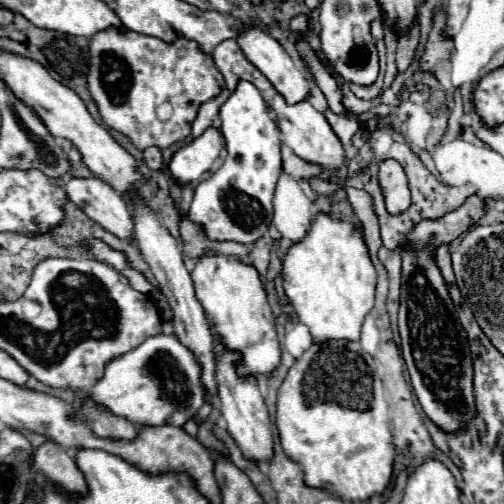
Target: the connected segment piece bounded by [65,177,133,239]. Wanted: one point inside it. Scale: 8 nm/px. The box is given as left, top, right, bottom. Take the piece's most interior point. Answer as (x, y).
(98, 199)

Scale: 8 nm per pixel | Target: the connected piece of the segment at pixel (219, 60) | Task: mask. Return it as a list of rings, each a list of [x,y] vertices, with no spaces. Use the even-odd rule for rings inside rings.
[[[235,39],[221,41],[213,49],[213,59],[215,59],[217,69],[225,77],[229,93],[235,91],[239,81],[249,81],[249,83],[253,83],[261,91],[273,89],[271,81],[259,69],[255,69],[255,65],[251,65],[247,61],[247,57],[243,57],[243,53],[239,53],[239,45],[235,45]]]

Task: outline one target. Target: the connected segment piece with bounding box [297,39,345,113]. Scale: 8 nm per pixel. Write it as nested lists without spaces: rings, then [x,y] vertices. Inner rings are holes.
[[[299,39],[299,43],[297,43],[297,51],[299,51],[301,57],[307,61],[307,65],[309,65],[311,73],[313,73],[313,79],[315,79],[315,83],[317,83],[317,87],[323,91],[323,95],[325,95],[327,101],[329,101],[331,111],[333,111],[333,113],[341,113],[341,111],[345,111],[343,101],[341,101],[341,99],[343,99],[341,89],[337,87],[337,83],[335,83],[333,75],[329,73],[329,69],[327,69],[317,57],[315,57],[315,53],[311,51],[311,47],[307,45],[305,39]]]

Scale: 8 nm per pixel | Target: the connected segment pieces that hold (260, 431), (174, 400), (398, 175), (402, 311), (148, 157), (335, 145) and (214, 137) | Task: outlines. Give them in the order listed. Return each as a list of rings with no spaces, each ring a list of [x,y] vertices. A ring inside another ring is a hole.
[[[217,333],[213,335],[213,343],[215,343],[215,349],[213,349],[215,361],[217,361],[215,381],[217,381],[217,395],[219,395],[219,409],[221,409],[221,415],[225,417],[225,421],[227,421],[227,429],[233,435],[233,439],[237,441],[237,445],[243,451],[245,457],[249,457],[253,461],[267,461],[267,457],[271,457],[273,435],[271,435],[269,413],[267,413],[265,401],[259,393],[257,379],[253,375],[241,377],[237,373],[237,365],[241,363],[243,355],[239,351],[227,349]]]
[[[153,335],[137,349],[113,359],[105,367],[103,379],[87,393],[95,393],[99,405],[107,405],[115,415],[127,417],[135,425],[183,425],[205,403],[201,385],[201,365],[195,355],[179,343],[175,335]]]
[[[393,159],[379,163],[379,183],[385,193],[385,203],[387,211],[397,215],[403,209],[409,209],[411,205],[411,195],[407,189],[407,179],[401,169],[401,165]]]
[[[473,195],[469,197],[459,209],[445,213],[439,219],[423,219],[419,221],[407,235],[401,245],[401,305],[399,305],[399,335],[401,335],[401,351],[403,359],[409,369],[409,377],[415,389],[415,395],[423,407],[423,411],[433,419],[435,425],[439,425],[443,431],[453,433],[463,429],[475,415],[475,403],[473,403],[473,363],[467,343],[467,333],[457,317],[455,305],[449,297],[445,279],[437,267],[435,251],[439,245],[447,245],[455,241],[461,233],[469,231],[479,217],[483,215],[483,201]]]
[[[155,147],[145,149],[143,155],[145,155],[145,163],[147,163],[147,167],[151,171],[161,171],[163,169],[163,157],[161,157],[161,151],[159,149],[155,149]]]
[[[275,93],[273,101],[271,101],[271,109],[275,111],[277,127],[283,135],[283,143],[287,147],[291,147],[299,157],[303,157],[305,161],[311,161],[311,163],[319,163],[329,171],[337,171],[345,163],[345,153],[343,153],[339,137],[329,127],[325,115],[319,113],[307,99],[289,105],[281,93]]]
[[[209,127],[201,137],[193,139],[189,145],[185,145],[173,155],[169,163],[173,179],[181,185],[197,183],[201,175],[211,169],[213,161],[219,157],[221,147],[223,147],[223,135],[219,133],[219,129]]]

